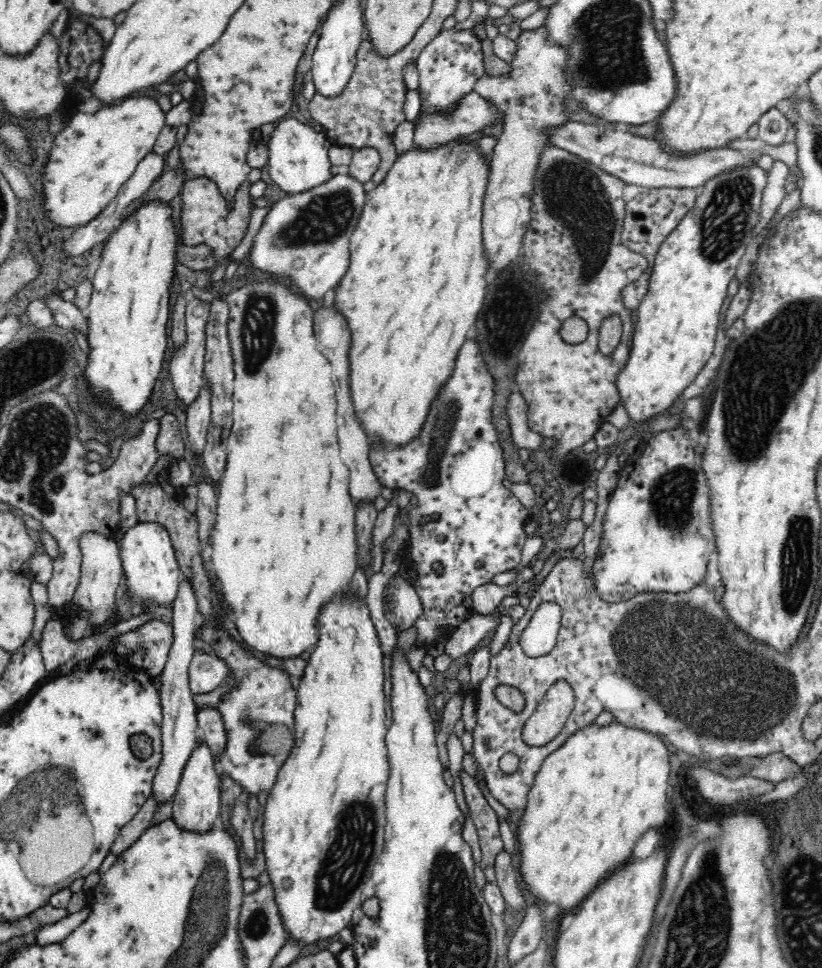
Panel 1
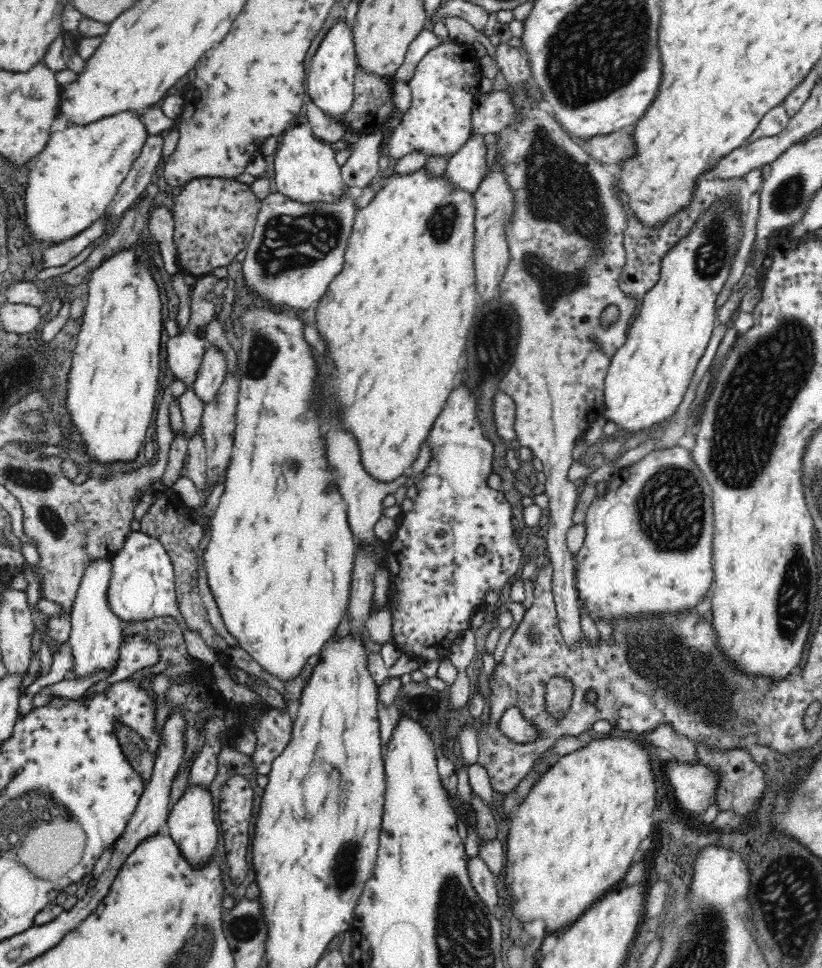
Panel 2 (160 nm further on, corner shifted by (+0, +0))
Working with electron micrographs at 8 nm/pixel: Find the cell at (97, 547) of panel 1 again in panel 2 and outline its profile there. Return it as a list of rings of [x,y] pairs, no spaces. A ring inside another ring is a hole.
[[[111,559],[92,561],[84,571],[78,594],[71,610],[69,644],[72,655],[72,671],[76,679],[91,677],[98,671],[114,669],[123,642],[123,623],[112,613],[107,600]]]

